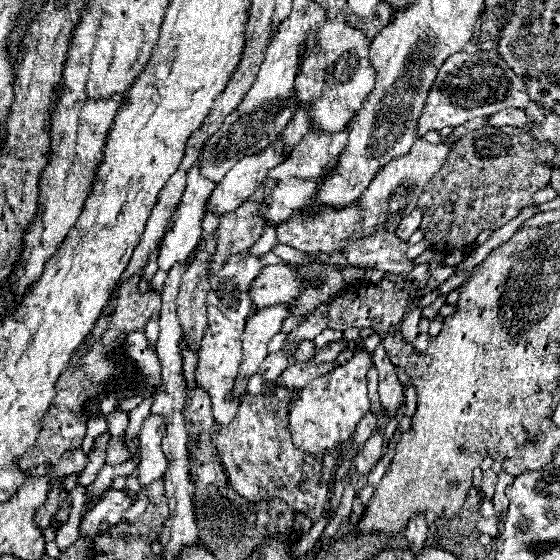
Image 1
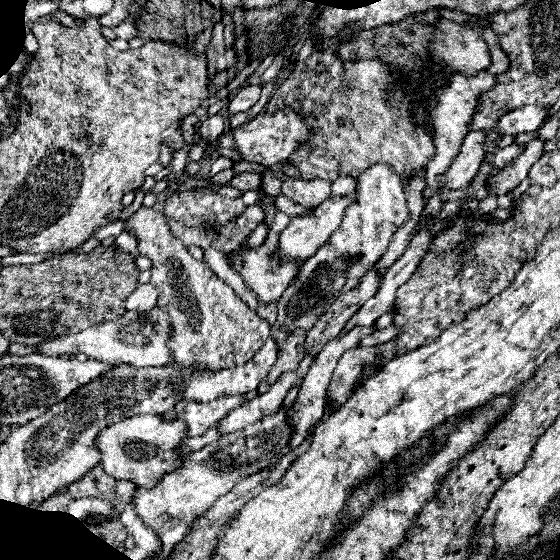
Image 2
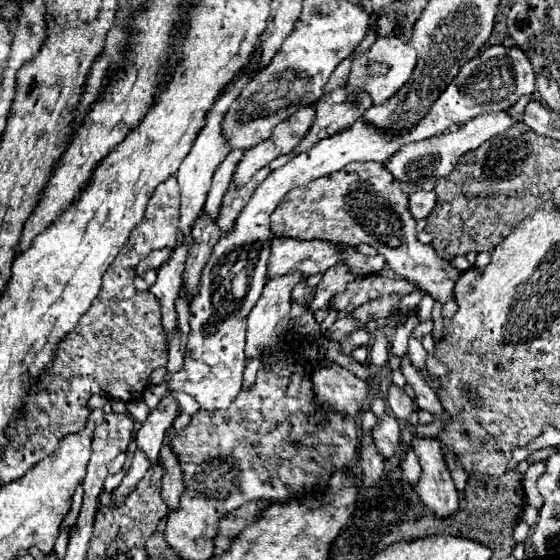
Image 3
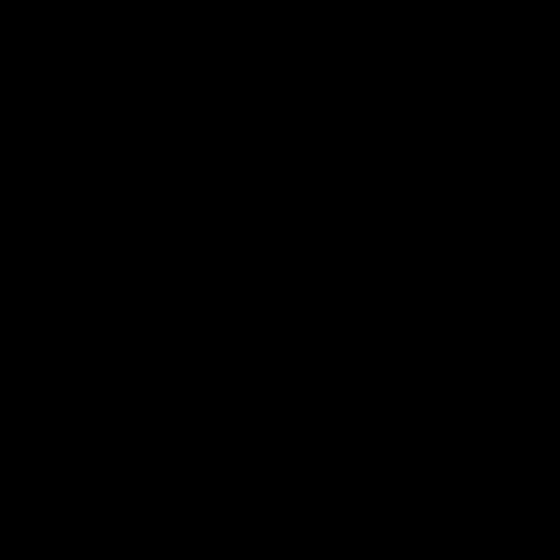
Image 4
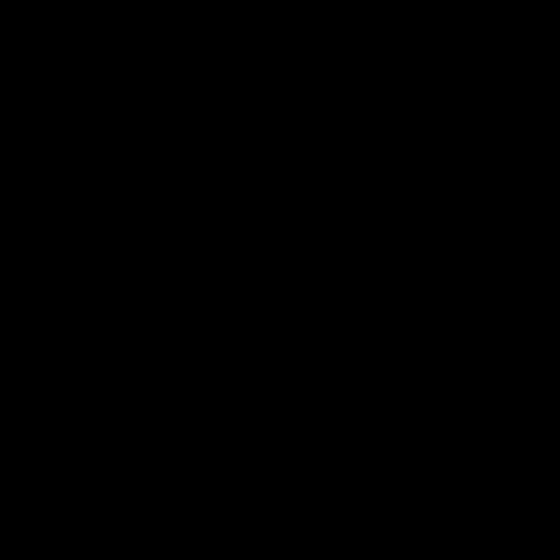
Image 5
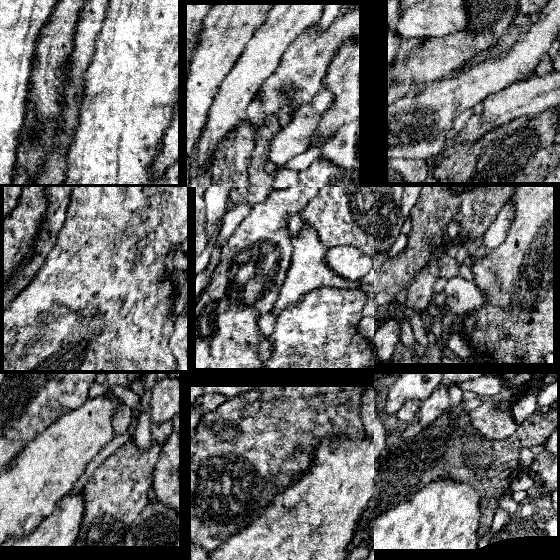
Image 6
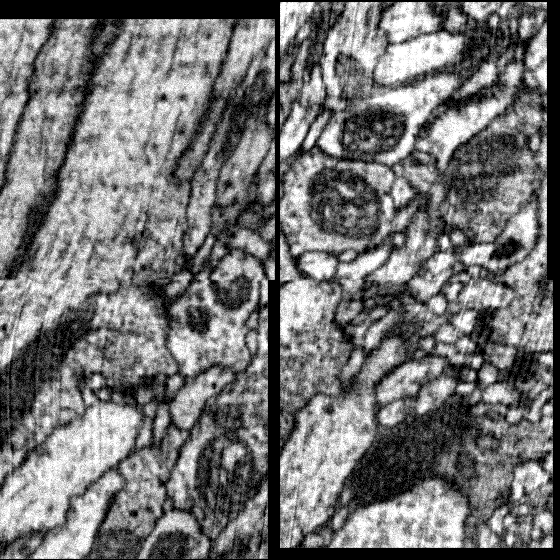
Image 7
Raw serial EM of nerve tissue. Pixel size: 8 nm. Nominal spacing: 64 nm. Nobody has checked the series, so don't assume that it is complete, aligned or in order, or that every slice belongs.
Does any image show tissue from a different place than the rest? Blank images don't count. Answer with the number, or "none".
none

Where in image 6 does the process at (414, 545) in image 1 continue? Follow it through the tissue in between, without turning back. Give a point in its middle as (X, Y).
(433, 408)

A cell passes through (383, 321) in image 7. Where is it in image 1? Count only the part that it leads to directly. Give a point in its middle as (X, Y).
(297, 376)

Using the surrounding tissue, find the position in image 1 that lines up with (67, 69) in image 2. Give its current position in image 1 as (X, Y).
(524, 406)

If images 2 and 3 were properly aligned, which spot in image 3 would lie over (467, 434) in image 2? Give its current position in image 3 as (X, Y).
(42, 191)

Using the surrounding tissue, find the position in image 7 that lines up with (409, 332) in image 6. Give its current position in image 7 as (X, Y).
(402, 328)

